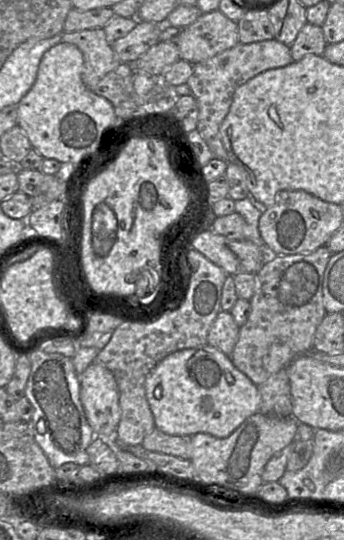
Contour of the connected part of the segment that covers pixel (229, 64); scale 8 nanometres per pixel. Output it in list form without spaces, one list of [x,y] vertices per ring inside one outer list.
[[[263,40],[244,44],[239,42],[234,47],[193,65],[193,73],[187,80],[198,106],[196,130],[207,143],[214,158],[228,162],[228,155],[219,136],[219,127],[229,112],[236,88],[256,75],[274,68],[287,66],[294,62],[290,46],[276,40]]]

